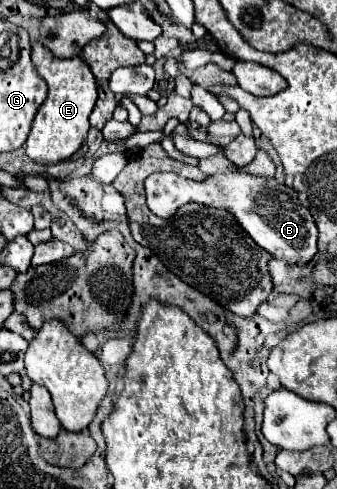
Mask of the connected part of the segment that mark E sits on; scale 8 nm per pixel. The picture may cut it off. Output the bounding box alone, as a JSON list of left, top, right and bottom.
[25,43,97,165]

